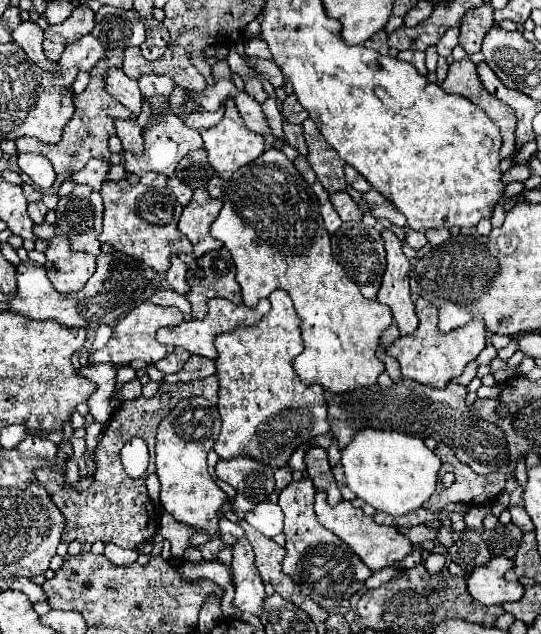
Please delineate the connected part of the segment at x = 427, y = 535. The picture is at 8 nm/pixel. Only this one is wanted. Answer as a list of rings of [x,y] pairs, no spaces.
[[[416,525],[416,527],[404,529],[402,533],[412,541],[412,545],[420,545],[424,541],[434,541],[436,539],[436,529],[428,527],[428,525]]]

